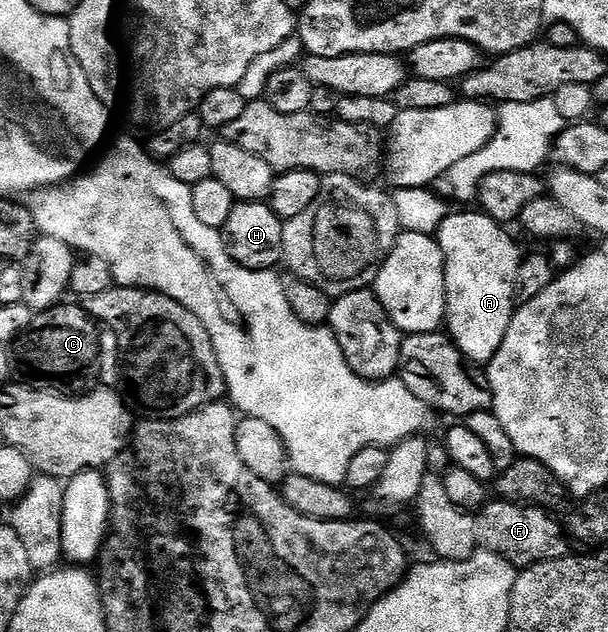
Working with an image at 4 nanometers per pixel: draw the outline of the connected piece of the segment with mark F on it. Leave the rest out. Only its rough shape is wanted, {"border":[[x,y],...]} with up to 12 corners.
{"border":[[487,501],[481,549],[516,568],[565,558],[572,542],[551,511]]}

